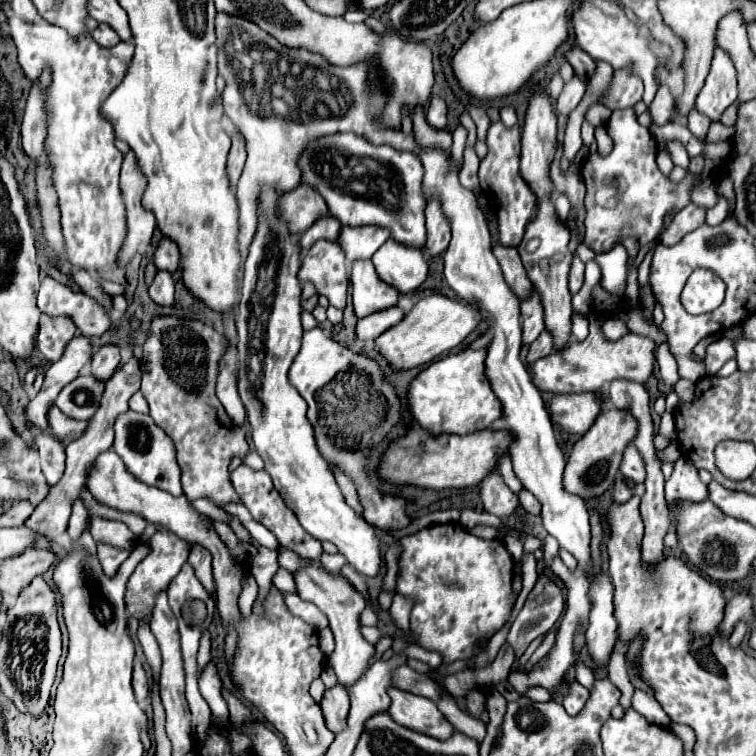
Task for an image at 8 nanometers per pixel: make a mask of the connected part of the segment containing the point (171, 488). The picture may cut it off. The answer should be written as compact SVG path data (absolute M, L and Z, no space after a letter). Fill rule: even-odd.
M128 409L126 413L120 413L116 417L116 441L114 441L114 451L122 457L124 465L138 477L140 481L146 481L148 485L154 485L162 491L172 493L174 497L184 495L182 485L180 485L180 469L176 463L176 449L172 439L154 423L150 415L136 413Z

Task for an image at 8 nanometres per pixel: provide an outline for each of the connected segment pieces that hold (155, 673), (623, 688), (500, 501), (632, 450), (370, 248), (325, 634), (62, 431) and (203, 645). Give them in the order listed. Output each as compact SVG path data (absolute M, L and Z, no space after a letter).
M138 619L138 641L152 669L152 677L159 681L162 657L154 635L150 635L146 619Z
M618 645L616 651L612 653L610 657L610 663L608 663L608 675L610 675L610 681L614 681L614 685L620 689L620 705L622 709L630 709L630 701L632 701L632 695L634 695L634 685L628 677L628 669L626 669L626 659L624 659L624 647Z
M490 471L490 475L480 481L480 497L484 509L496 517L510 519L518 511L518 497L506 487L498 471Z
M629 443L624 449L624 457L622 457L622 463L620 463L620 473L624 477L632 479L632 481L638 481L638 483L644 483L645 481L645 465L633 443Z
M374 225L342 227L338 243L342 245L350 261L362 261L362 259L372 259L372 255L384 245L388 237L390 237L390 229L382 229Z
M330 627L328 629L322 629L318 635L320 635L320 649L326 655L330 655L334 651L334 635L330 633Z
M50 405L50 413L48 413L48 421L50 421L50 431L56 435L56 439L62 445L68 445L70 441L76 441L84 429L86 429L86 421L74 421L70 417L66 417L62 411L58 411L54 405Z
M208 629L202 631L202 637L200 639L200 646L197 653L197 665L202 669L206 666L206 663L211 660L211 635L208 633Z

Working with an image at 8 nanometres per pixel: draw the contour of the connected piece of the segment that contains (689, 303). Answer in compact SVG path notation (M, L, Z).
M696 269L687 280L680 300L688 313L708 313L724 301L724 291L726 285L716 273Z

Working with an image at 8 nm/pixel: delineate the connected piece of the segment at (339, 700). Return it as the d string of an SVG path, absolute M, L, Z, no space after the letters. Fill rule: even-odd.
M336 683L334 687L328 687L324 691L320 707L324 711L328 727L334 733L338 733L346 727L346 713L350 709L350 701L348 701L348 691L342 683Z

